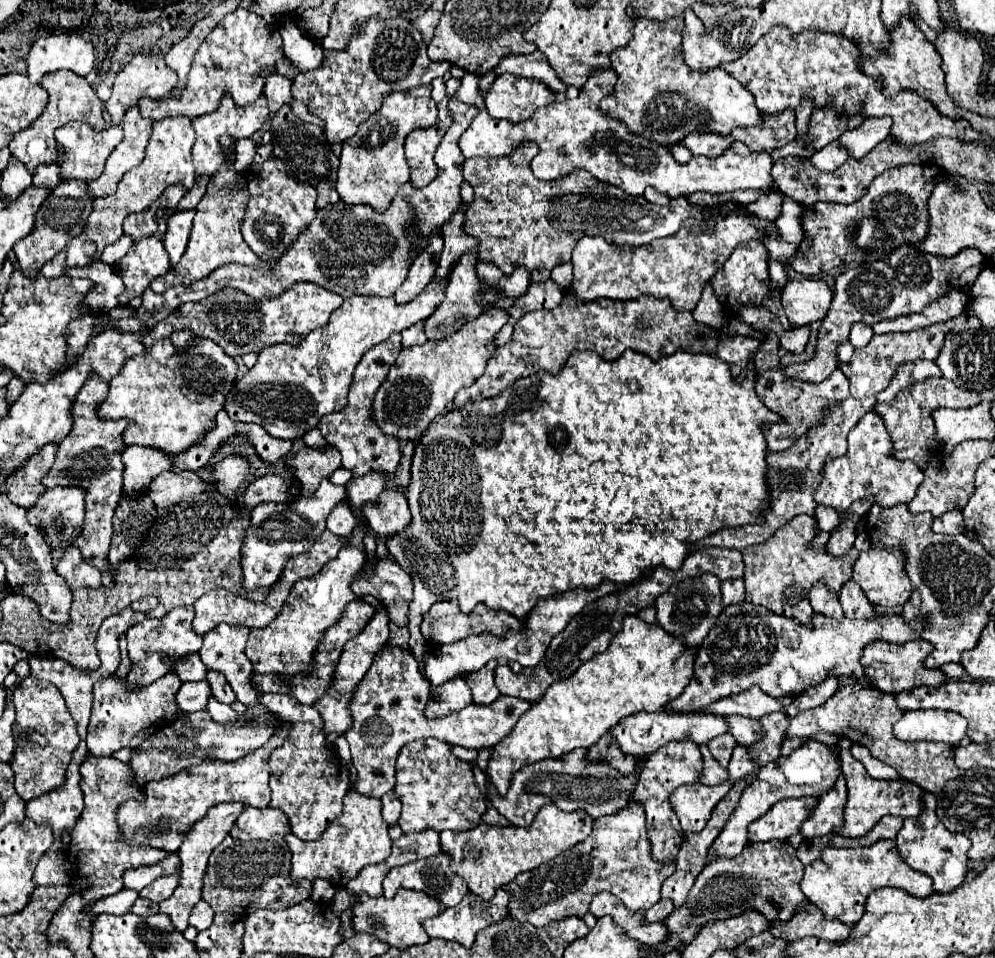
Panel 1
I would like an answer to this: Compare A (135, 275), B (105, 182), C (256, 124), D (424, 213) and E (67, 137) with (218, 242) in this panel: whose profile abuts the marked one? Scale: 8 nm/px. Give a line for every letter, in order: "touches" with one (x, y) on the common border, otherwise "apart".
A: touches (160, 275)
B: apart
C: touches (221, 168)
D: touches (203, 277)
E: apart

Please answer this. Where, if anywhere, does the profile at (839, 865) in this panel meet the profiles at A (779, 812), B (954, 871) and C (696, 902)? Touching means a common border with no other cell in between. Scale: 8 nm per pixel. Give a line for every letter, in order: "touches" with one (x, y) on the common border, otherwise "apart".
A: apart
B: touches (913, 867)
C: touches (801, 889)

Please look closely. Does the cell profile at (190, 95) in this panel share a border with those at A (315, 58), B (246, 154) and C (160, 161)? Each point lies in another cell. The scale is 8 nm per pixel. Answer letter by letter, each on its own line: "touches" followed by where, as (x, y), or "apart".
A: touches (282, 40)
B: apart
C: touches (173, 116)

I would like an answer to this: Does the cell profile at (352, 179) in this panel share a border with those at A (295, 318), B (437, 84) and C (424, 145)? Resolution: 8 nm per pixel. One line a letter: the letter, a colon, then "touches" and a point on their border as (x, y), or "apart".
A: apart
B: touches (430, 95)
C: touches (409, 133)

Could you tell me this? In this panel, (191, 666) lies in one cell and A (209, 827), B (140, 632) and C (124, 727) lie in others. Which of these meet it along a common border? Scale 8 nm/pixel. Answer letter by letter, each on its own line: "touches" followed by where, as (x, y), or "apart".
A: apart
B: touches (181, 658)
C: touches (176, 676)

